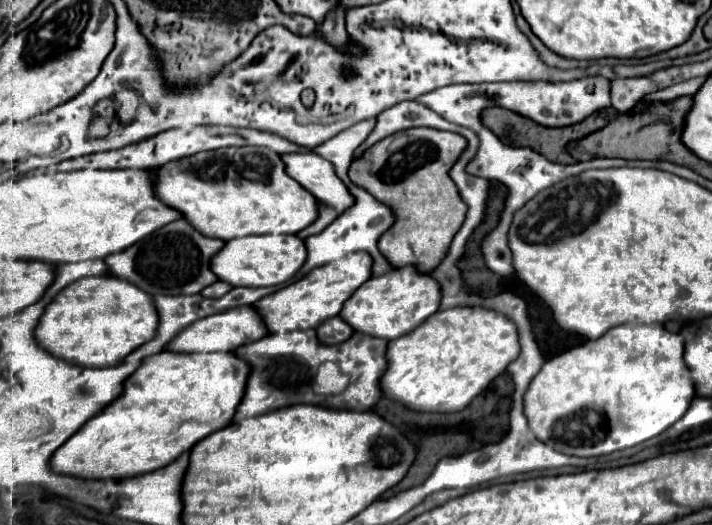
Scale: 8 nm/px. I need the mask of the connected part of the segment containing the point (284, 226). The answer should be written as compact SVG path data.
M242 146L198 152L156 168L152 176L152 190L160 202L168 204L168 208L178 210L200 234L208 238L220 238L224 242L250 234L298 234L318 216L316 198L284 172L280 156L268 148Z

